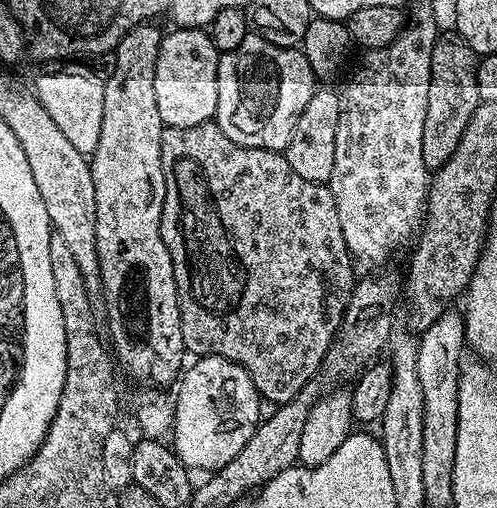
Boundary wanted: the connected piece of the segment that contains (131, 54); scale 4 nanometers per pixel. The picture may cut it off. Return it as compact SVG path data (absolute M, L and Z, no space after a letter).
M153 22L136 24L117 43L115 70L111 70L111 78L104 80L103 126L99 130L99 146L95 146L89 160L91 178L95 182L95 246L101 275L99 292L105 295L105 312L109 315L108 339L116 363L120 367L122 364L126 374L134 376L141 386L172 385L182 375L187 360L181 337L175 270L171 254L161 237L165 175L161 165L163 125L159 118L159 105L155 102L155 62L159 58L163 32L155 25Z

